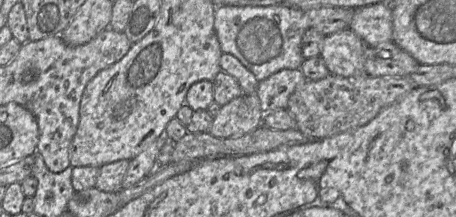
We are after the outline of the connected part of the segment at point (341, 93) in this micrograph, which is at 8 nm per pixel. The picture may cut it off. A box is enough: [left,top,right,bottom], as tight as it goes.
[287,74,417,139]

